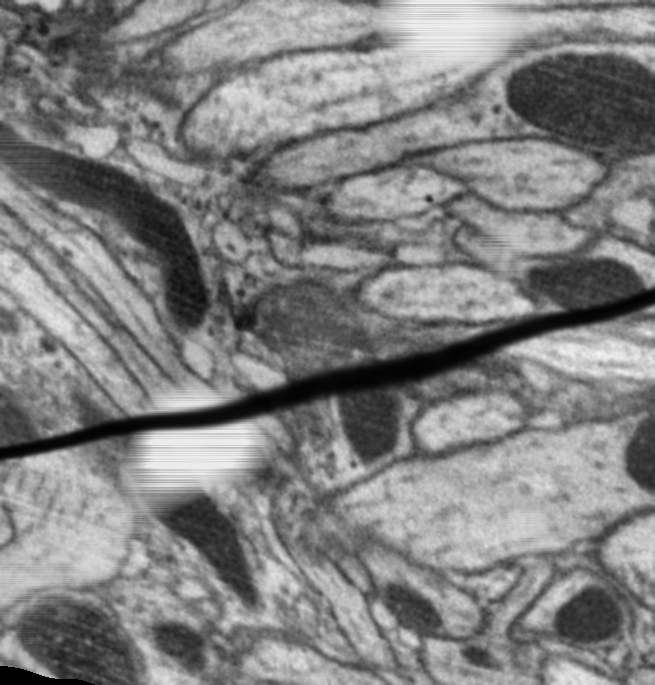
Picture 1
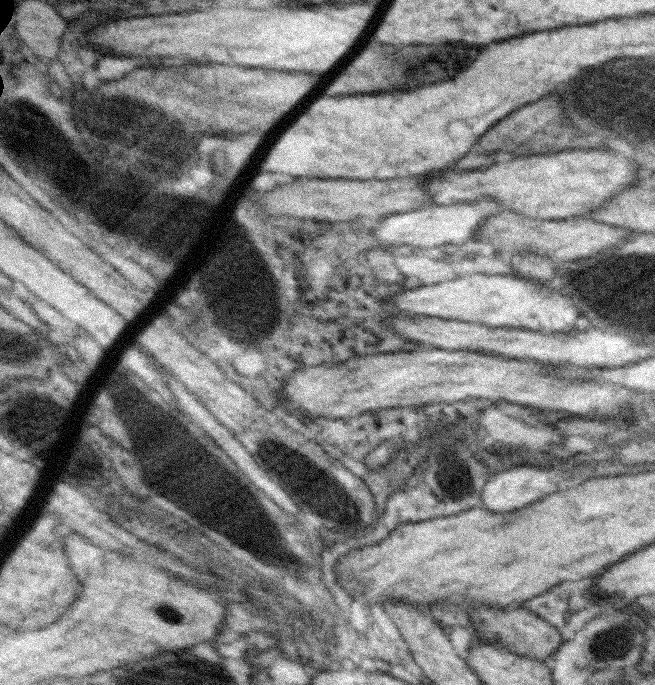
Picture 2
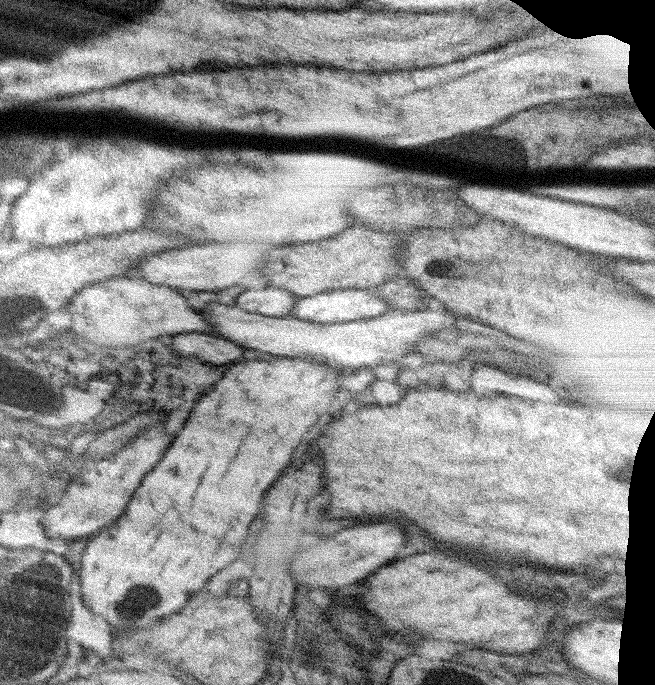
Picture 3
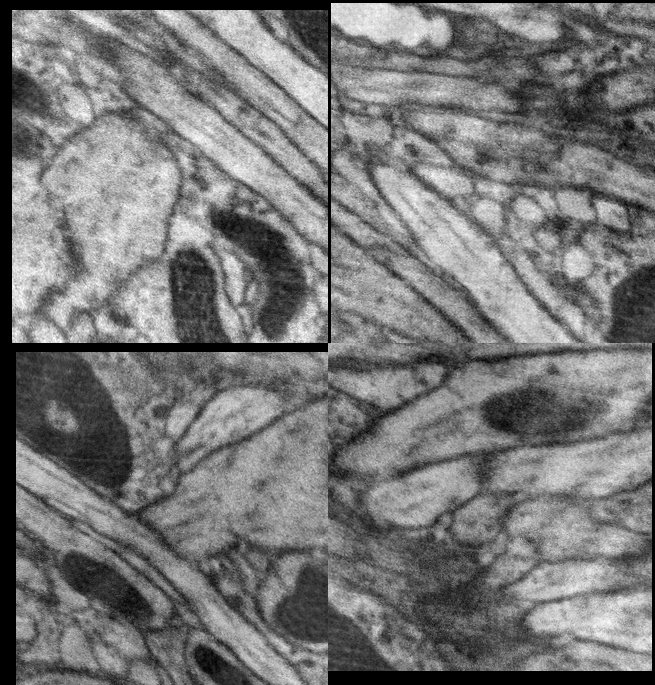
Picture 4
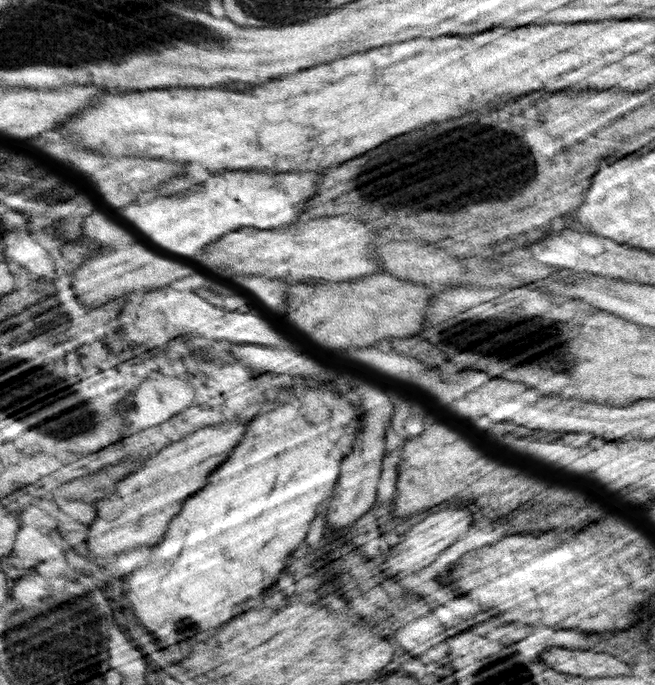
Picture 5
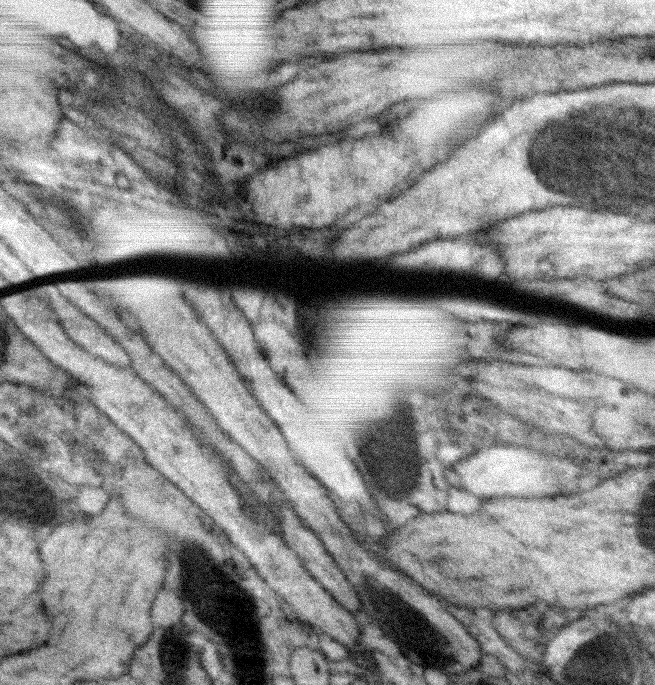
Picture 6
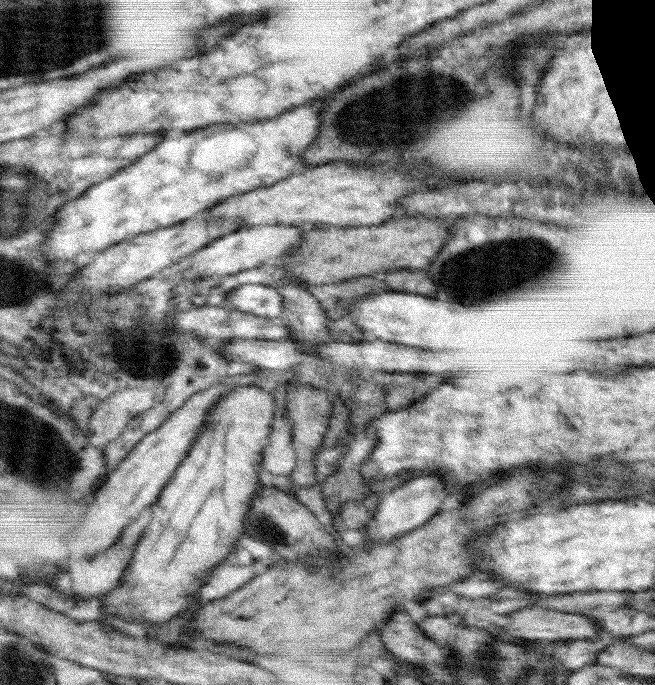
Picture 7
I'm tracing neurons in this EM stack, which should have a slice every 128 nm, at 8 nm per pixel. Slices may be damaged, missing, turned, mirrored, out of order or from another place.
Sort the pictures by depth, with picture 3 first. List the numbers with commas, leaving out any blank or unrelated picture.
3, 5, 7, 2, 1, 6, 4

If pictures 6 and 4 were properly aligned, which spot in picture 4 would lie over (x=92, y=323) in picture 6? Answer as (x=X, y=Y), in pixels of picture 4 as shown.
(x=374, y=305)

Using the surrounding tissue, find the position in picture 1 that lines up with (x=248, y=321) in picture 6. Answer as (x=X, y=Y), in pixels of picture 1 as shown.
(x=216, y=343)

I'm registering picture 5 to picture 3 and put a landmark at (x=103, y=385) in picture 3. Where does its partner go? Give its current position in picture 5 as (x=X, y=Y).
(x=128, y=398)

